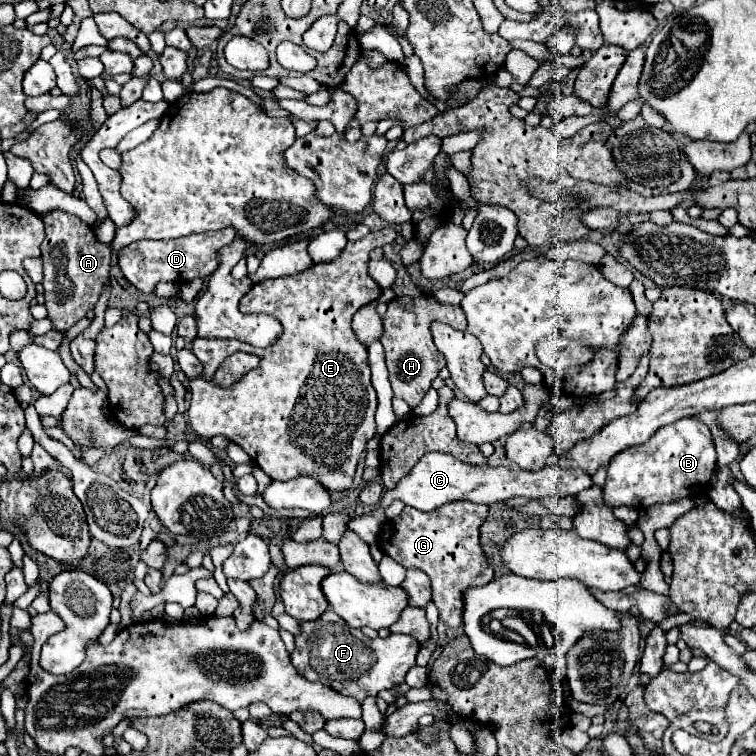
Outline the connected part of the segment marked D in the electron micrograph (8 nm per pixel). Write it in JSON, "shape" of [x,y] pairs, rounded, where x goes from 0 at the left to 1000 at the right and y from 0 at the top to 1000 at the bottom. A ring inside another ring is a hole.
{"shape":[[[300,300],[284,308],[263,308],[237,316],[216,316],[216,319],[179,319],[157,332],[157,353],[165,364],[165,369],[179,377],[187,388],[202,388],[205,377],[213,372],[231,372],[231,374],[247,374],[258,366],[274,369],[279,361],[290,356],[290,327],[298,327],[311,316],[311,303]]]}

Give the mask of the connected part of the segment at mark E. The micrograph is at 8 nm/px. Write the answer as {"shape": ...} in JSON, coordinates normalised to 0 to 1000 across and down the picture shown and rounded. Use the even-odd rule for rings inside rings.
{"shape":[[[520,303],[491,306],[485,313],[470,321],[462,319],[462,324],[443,345],[411,351],[393,364],[337,374],[332,385],[319,396],[316,409],[319,414],[329,417],[351,414],[369,422],[369,427],[374,430],[374,443],[358,459],[343,462],[313,448],[258,448],[253,464],[269,480],[269,493],[250,504],[255,525],[247,541],[247,552],[255,570],[269,581],[295,575],[303,583],[313,586],[358,634],[380,636],[396,628],[409,628],[427,644],[433,644],[438,655],[464,647],[472,610],[483,597],[485,583],[496,575],[493,552],[499,544],[499,520],[491,509],[485,459],[480,459],[470,448],[464,422],[470,411],[501,396],[504,390],[504,380],[485,361],[488,332],[501,327],[499,321],[515,321],[522,313],[525,308]],[[311,464],[343,470],[345,480],[306,512],[292,512],[282,504],[282,496],[290,483]]]}

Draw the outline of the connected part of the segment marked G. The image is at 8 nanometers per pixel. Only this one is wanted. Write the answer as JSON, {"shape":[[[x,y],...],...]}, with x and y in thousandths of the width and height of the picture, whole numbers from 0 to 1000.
{"shape":[[[599,663],[570,679],[557,679],[554,673],[538,668],[530,681],[512,694],[507,713],[501,713],[509,734],[520,737],[536,753],[552,750],[567,761],[581,819],[599,832],[610,827],[612,782],[628,774],[642,774],[655,761],[634,721],[634,697],[642,684],[644,668],[631,668],[623,663]]]}

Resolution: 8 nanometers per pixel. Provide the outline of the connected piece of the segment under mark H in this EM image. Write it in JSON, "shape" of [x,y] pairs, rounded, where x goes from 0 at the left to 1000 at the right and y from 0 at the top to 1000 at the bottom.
{"shape":[[[522,393],[512,403],[512,417],[507,422],[509,440],[504,454],[509,459],[509,475],[515,488],[515,504],[520,512],[520,522],[533,528],[544,541],[557,533],[562,520],[570,512],[570,504],[578,499],[581,488],[589,483],[586,470],[578,464],[570,446],[570,427],[586,425],[602,435],[615,435],[618,422],[610,406],[597,406],[578,401],[570,393]]]}

